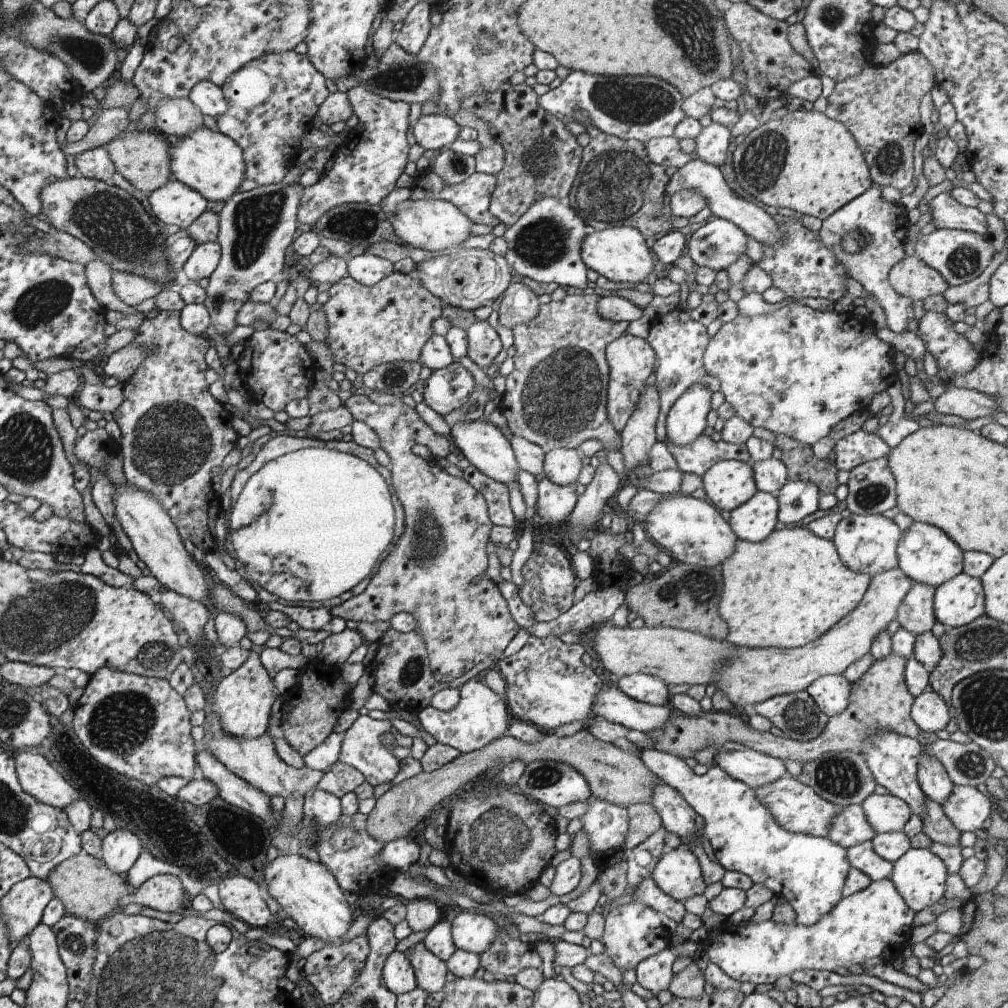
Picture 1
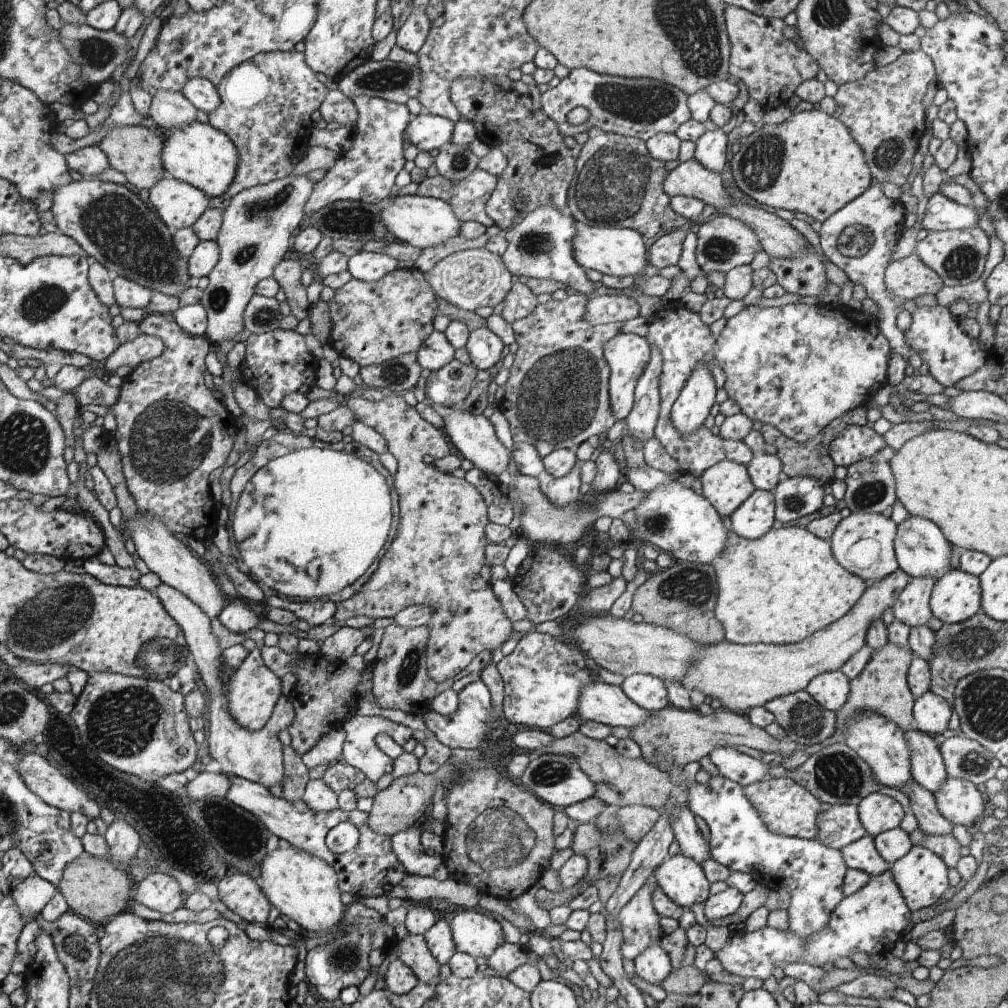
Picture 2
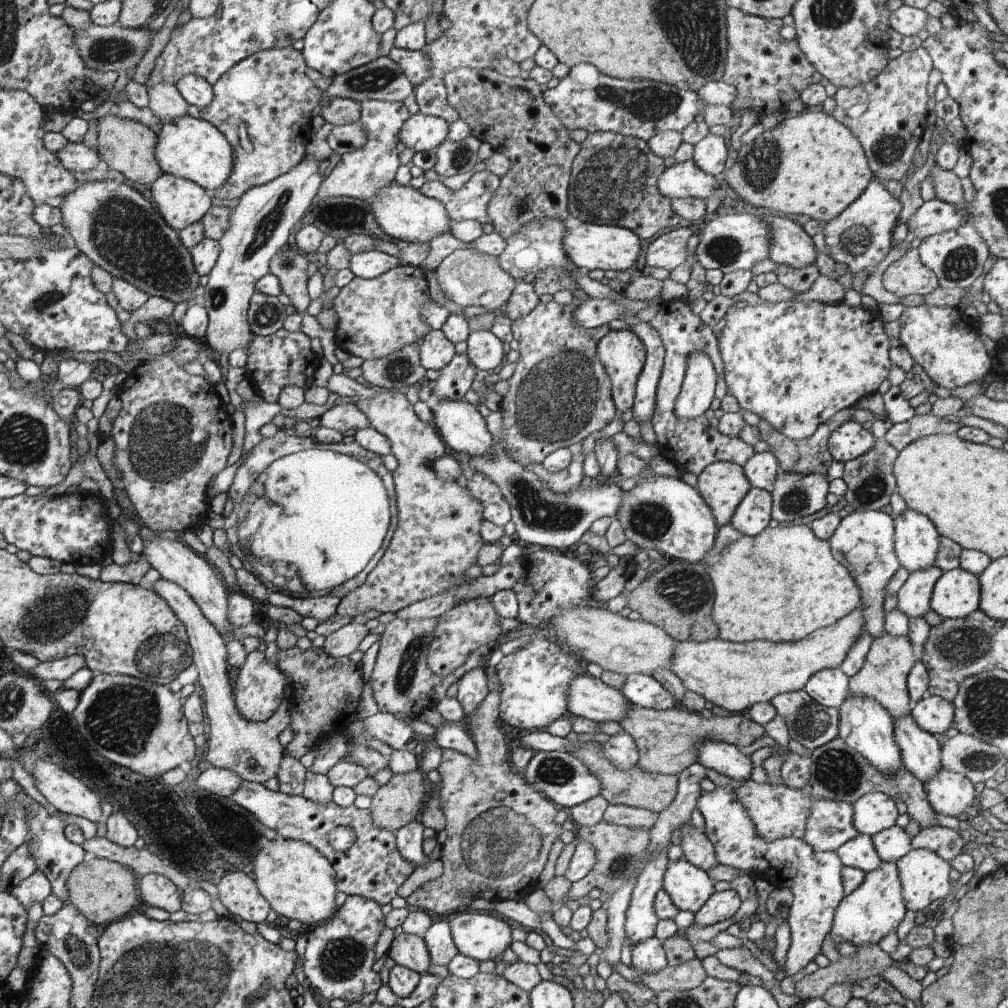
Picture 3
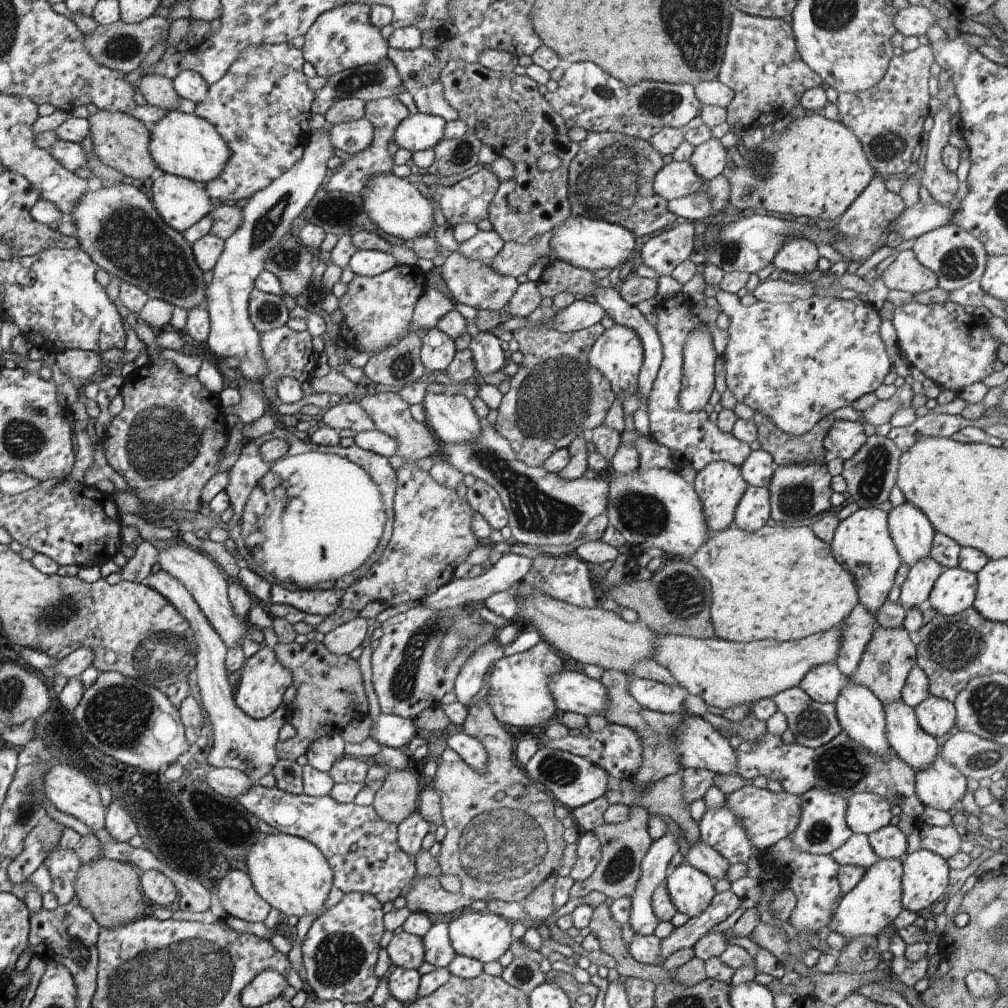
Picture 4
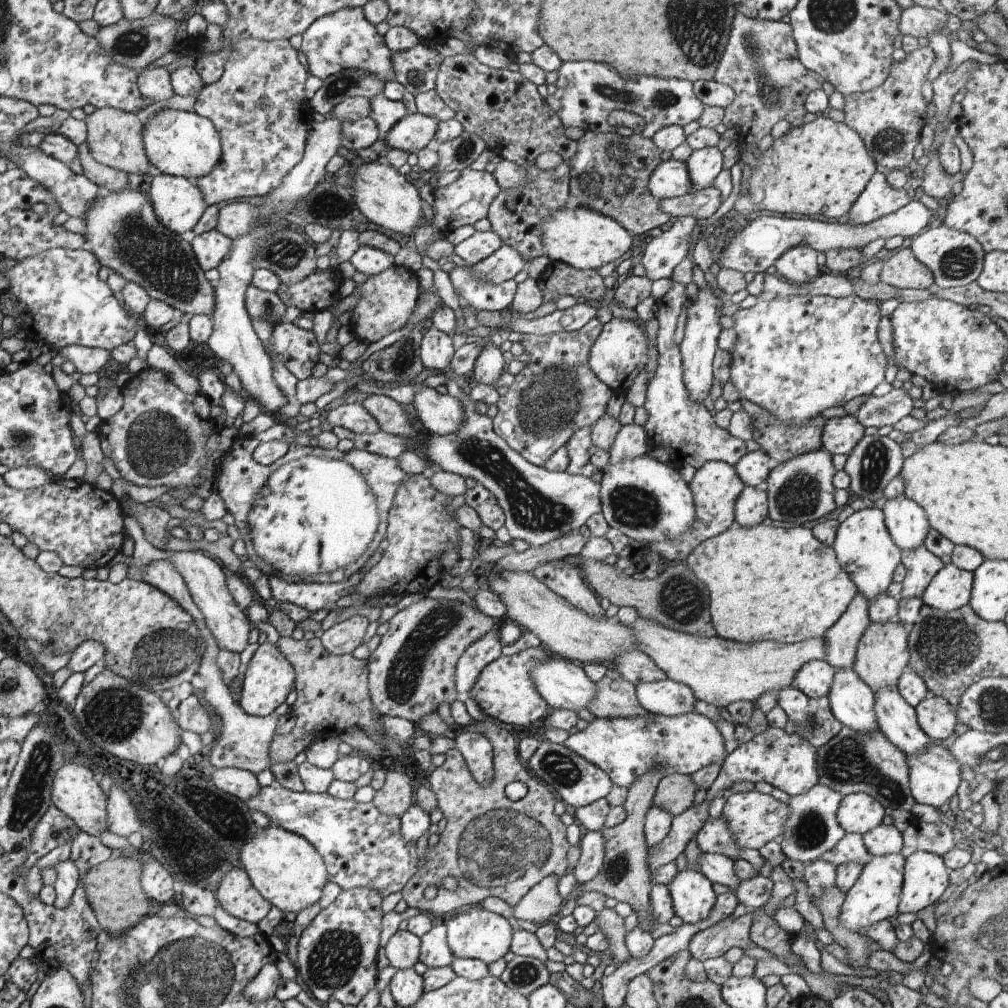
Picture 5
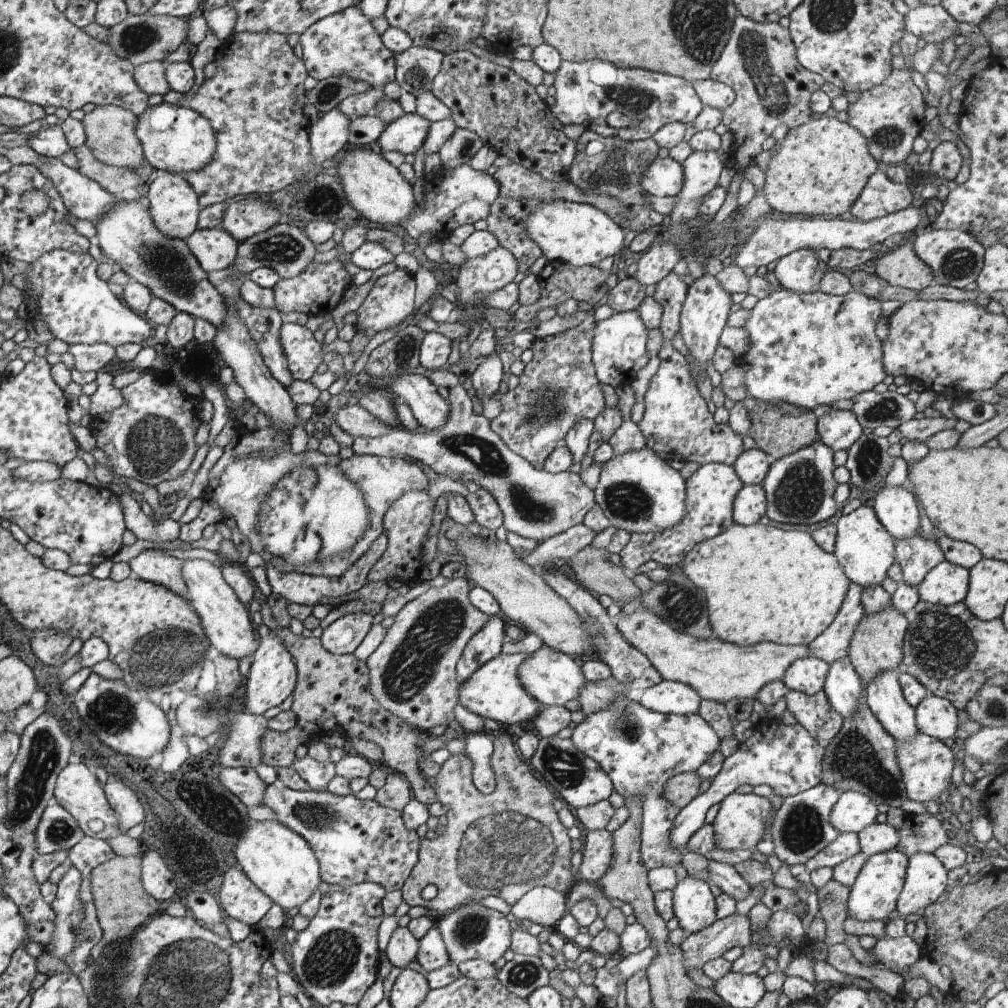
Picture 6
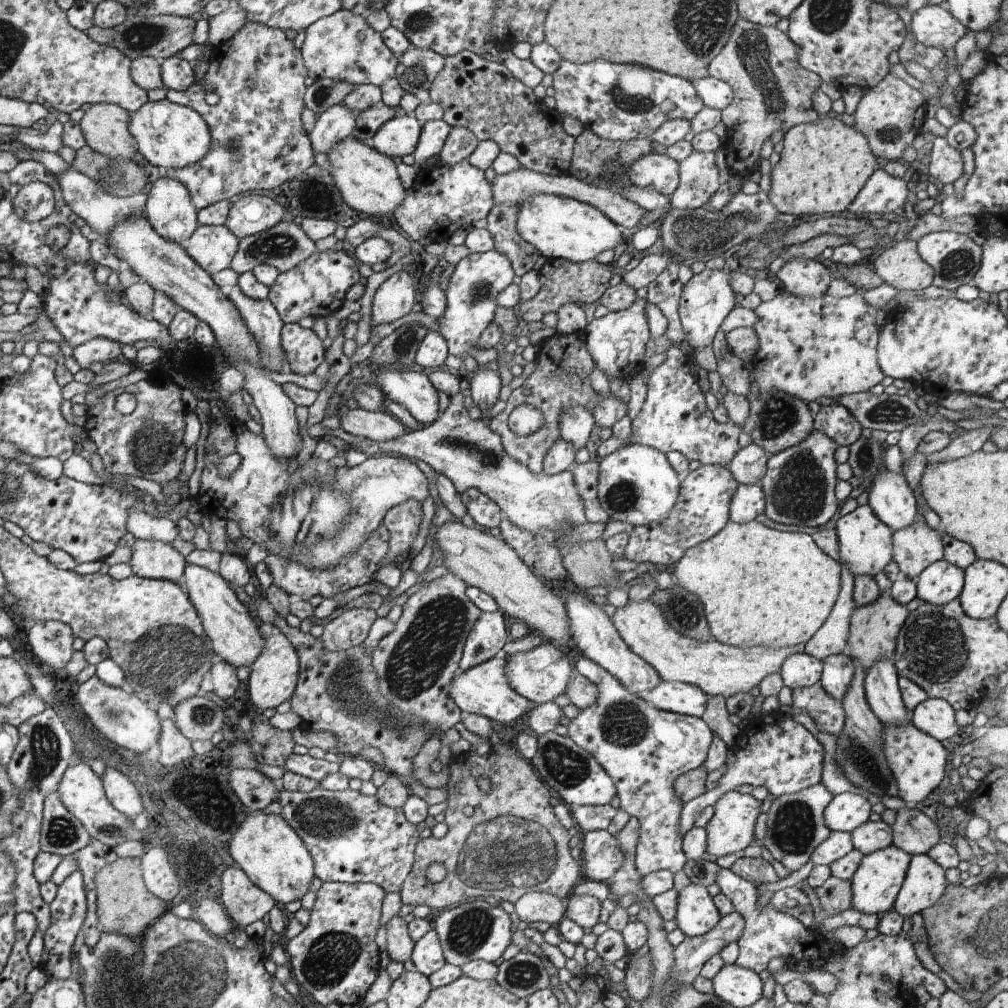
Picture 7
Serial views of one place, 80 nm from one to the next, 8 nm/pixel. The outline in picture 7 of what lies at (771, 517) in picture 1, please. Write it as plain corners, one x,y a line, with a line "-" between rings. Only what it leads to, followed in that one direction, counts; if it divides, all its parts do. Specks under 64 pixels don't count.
760,484
756,485
738,485
730,501
729,520
737,523
747,523
754,521
756,516
765,512
766,497

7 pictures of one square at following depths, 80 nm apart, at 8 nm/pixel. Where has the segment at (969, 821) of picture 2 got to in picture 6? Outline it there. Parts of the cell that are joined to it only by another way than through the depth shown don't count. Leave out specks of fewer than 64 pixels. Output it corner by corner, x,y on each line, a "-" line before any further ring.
923,733
906,742
896,741
896,750
907,799
921,803
939,801
941,794
952,784
952,774
958,758
957,750

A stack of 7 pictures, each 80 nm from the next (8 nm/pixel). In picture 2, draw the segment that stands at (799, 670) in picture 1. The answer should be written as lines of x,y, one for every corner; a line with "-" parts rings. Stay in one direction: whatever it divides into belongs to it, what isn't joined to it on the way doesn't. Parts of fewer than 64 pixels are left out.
894,570
886,578
880,578
868,586
855,607
843,618
800,643
740,645
723,641
720,644
702,645
681,684
688,692
700,690
710,698
720,700
722,708
740,715
748,708
762,707
774,698
805,691
813,679
826,672
840,671
854,654
864,648
872,622
882,620
883,613
895,605
910,581
904,570

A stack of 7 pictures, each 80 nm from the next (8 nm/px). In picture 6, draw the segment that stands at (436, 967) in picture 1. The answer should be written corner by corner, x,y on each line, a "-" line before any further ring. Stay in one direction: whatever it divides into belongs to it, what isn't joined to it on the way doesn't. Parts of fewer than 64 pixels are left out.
407,927
394,930
386,948
386,957
393,967
406,969
407,966
416,960
419,950
419,941
414,938

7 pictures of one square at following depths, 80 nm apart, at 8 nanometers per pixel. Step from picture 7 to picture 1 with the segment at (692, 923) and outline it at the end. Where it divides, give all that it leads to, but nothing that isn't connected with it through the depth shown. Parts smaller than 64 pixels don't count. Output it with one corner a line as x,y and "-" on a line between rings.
683,843
677,848
664,851
652,870
651,878
665,894
679,902
685,902
698,894
704,895
708,886
698,858

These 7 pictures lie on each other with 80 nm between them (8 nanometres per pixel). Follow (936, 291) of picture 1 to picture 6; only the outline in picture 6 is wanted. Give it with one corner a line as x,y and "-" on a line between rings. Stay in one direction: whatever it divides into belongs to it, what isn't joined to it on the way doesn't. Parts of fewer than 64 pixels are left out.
905,240
894,250
875,260
876,275
889,285
919,292
934,283
934,274
928,264
917,258
912,242

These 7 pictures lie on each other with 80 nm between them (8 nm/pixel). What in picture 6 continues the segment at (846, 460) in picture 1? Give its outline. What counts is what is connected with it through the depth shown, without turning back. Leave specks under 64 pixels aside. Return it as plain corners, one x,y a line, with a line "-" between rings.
830,410
818,418
819,441
834,453
850,449
863,434
863,427
851,411

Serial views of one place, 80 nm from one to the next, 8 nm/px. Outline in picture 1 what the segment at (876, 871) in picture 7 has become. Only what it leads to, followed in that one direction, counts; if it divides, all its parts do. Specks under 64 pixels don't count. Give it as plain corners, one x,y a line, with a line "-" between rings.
888,877
871,882
862,892
844,897
813,926
774,920
734,924
726,920
720,933
708,931
708,936
700,941
697,955
703,952
710,963
738,982
774,985
781,976
790,976
798,970
834,972
842,967
848,970
847,964
864,966
869,961
872,966
881,959
885,962
898,959
911,946
915,915

